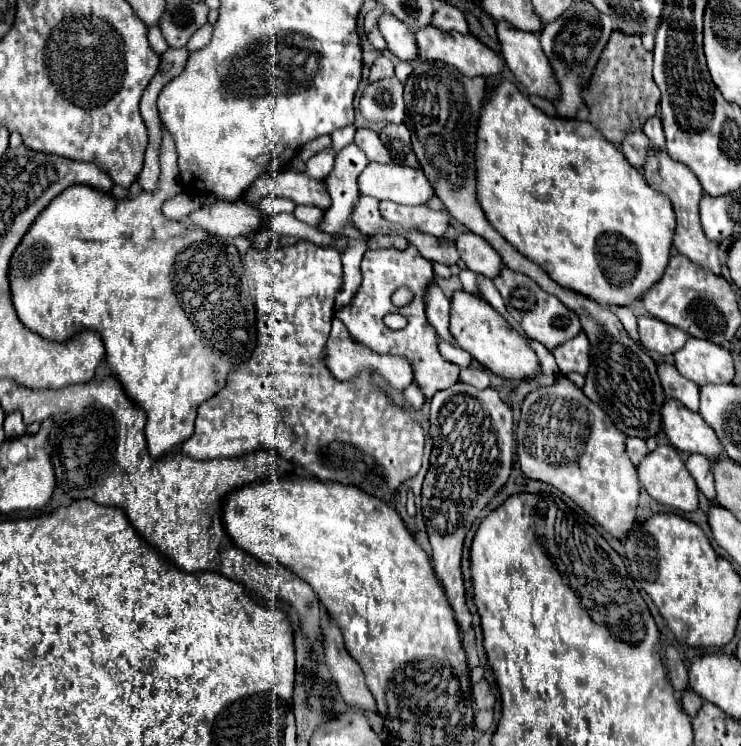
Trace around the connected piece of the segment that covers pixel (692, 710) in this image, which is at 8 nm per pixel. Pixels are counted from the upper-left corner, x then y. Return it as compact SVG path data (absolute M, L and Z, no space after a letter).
M685 688L683 696L681 696L681 704L683 704L685 714L687 714L689 718L695 718L697 712L699 712L699 708L701 708L701 704L703 704L703 700L701 700L691 688Z

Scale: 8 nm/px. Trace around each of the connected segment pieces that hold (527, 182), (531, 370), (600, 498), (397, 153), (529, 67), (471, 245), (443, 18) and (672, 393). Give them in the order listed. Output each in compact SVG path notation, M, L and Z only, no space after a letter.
M503 82L483 102L483 110L481 110L481 118L479 118L479 130L477 130L477 154L475 154L475 158L477 158L475 164L477 164L477 194L479 194L477 198L479 198L479 204L483 208L487 220L523 256L527 256L529 260L533 260L535 264L545 268L545 272L549 272L549 276L553 276L553 280L557 280L557 284L561 284L569 290L581 292L583 296L589 296L591 300L599 302L601 306L633 306L637 300L643 298L643 294L655 282L661 280L661 276L663 276L663 272L669 264L669 258L671 258L673 234L675 234L675 214L673 214L671 200L665 194L655 192L647 184L643 174L627 162L623 152L617 146L609 144L605 140L605 136L601 136L601 132L597 132L589 122L549 118L539 108L535 108L527 100L527 96L523 96L519 92L519 88L513 82Z
M457 292L451 298L451 334L455 342L467 350L483 368L491 370L493 374L505 378L505 380L533 380L541 368L539 368L539 358L535 350L527 344L527 340L515 332L509 322L483 298L467 294L467 292Z
M561 378L553 386L541 386L527 394L517 424L517 460L527 478L551 484L567 494L613 538L621 540L633 530L637 522L636 508L641 486L637 470L625 452L625 436L571 380Z
M387 124L381 130L379 138L385 144L385 148L389 148L389 154L395 164L403 164L403 166L411 166L411 168L419 166L417 158L413 156L411 134L405 128L405 124Z
M499 22L497 24L497 36L499 36L499 42L501 42L501 54L505 58L505 64L511 70L511 74L515 76L515 80L523 86L525 94L537 94L537 96L541 96L549 102L559 100L561 98L561 88L557 84L557 78L553 76L553 68L549 68L547 56L541 50L539 34L513 30L509 24Z
M459 234L455 244L461 254L461 260L467 264L471 272L491 280L497 276L497 272L501 272L503 268L501 256L497 256L497 250L493 250L493 246L489 246L481 236Z
M441 6L433 16L433 26L441 30L457 30L461 34L471 34L463 12L455 6Z
M667 362L657 364L657 370L659 370L659 378L663 384L665 396L679 400L689 410L697 412L699 410L699 386L693 384L691 380L683 378L673 364L667 364Z

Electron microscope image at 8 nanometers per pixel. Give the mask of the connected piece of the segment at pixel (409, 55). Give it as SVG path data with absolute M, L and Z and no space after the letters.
M385 14L381 16L381 24L379 24L385 40L387 40L387 48L399 58L399 60L415 60L417 58L417 42L415 42L415 34L409 32L409 28L405 24L401 24L395 16Z

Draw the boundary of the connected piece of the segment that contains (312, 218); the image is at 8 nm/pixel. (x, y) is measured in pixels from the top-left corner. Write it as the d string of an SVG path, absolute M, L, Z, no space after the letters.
M295 206L293 214L295 214L297 220L301 220L301 222L313 226L313 228L317 228L319 222L321 222L323 210L319 210L319 208L315 208L315 206Z

